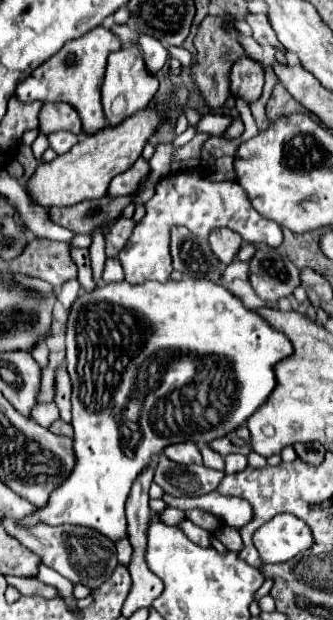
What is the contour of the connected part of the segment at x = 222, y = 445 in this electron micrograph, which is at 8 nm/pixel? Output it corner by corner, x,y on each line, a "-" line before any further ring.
222,437
213,440
210,443
210,447
216,452
218,452
219,454
221,454
222,456
226,456
230,453
241,453
246,456
250,454
249,444
243,447
238,447
233,445
227,437

